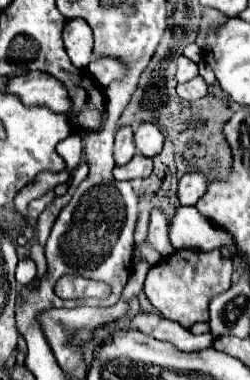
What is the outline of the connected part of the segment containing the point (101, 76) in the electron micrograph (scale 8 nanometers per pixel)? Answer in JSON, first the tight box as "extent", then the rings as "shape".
{"extent":[87,57,125,87],"shape":[[[103,57],[103,59],[91,61],[87,67],[87,73],[93,77],[93,81],[97,81],[97,85],[107,87],[111,81],[121,79],[125,75],[125,67],[113,57]]]}

